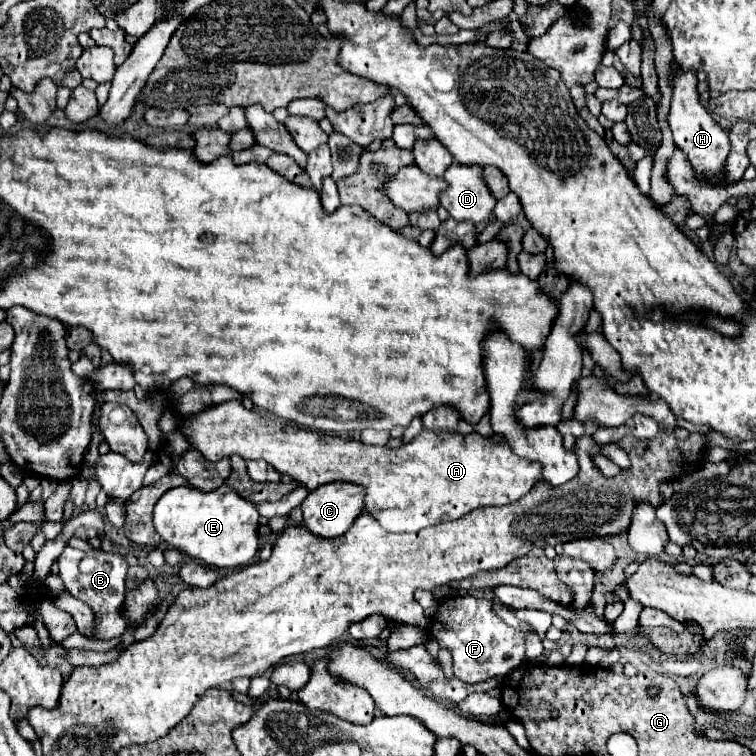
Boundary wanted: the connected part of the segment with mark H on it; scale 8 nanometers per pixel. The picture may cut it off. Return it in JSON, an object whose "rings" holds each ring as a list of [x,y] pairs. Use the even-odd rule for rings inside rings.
{"rings":[[[672,65],[676,75],[674,75],[674,83],[672,83],[672,105],[670,105],[670,113],[668,113],[668,125],[672,129],[674,143],[678,149],[682,149],[696,173],[698,181],[704,181],[708,185],[726,185],[726,173],[724,173],[724,165],[726,165],[726,155],[730,153],[730,143],[724,141],[728,139],[728,133],[712,119],[712,115],[698,103],[698,79],[694,73],[686,73],[682,71],[678,65]]]}

